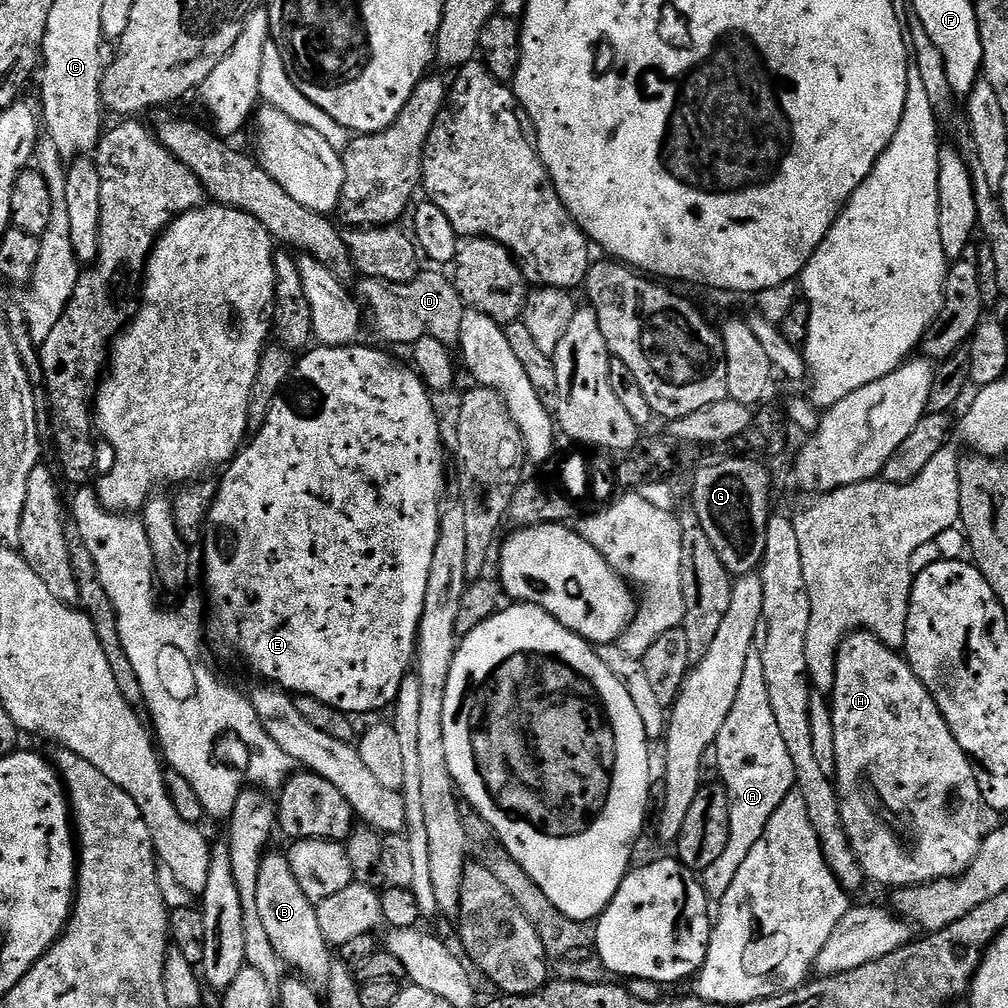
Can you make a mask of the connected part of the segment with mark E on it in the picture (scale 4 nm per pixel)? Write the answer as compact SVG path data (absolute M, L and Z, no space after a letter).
M312 346L303 353L304 356L295 361L295 375L301 376L324 401L320 404L320 413L317 416L299 416L294 409L283 402L276 402L266 414L255 433L256 440L249 439L244 447L240 449L234 466L227 469L224 477L218 480L216 497L212 502L212 508L208 512L207 523L204 526L202 549L204 548L204 580L208 583L208 596L210 601L210 624L220 628L220 632L240 651L240 656L261 676L261 681L271 682L279 686L289 694L296 696L309 696L318 698L318 702L326 702L326 706L334 706L338 710L349 714L356 712L376 712L379 708L395 705L396 695L402 686L405 676L409 675L414 664L416 655L416 635L420 633L420 619L422 618L422 606L426 602L426 582L430 579L430 562L434 562L434 546L438 546L438 534L440 533L440 495L444 492L444 444L440 441L440 420L436 417L436 408L432 405L433 397L424 385L419 374L407 363L399 364L392 356L379 352L376 348L360 348L361 346L349 346L346 348L325 348L323 346Z

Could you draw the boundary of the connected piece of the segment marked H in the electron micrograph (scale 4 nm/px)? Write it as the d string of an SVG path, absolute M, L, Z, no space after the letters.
M863 630L859 632L849 632L847 636L841 639L840 648L836 651L836 677L834 678L834 686L830 693L830 707L832 710L832 721L834 722L834 758L836 759L834 783L836 785L836 794L840 798L842 826L846 826L846 838L850 838L850 846L862 866L865 877L867 877L871 883L873 880L876 884L885 884L888 890L895 890L898 888L915 888L917 884L929 884L932 880L951 880L961 876L976 860L982 839L982 831L980 832L980 808L982 809L982 801L980 799L980 787L976 781L976 768L974 767L973 761L969 760L968 755L962 750L962 746L958 746L958 742L946 722L946 718L938 710L934 698L926 690L924 683L914 674L914 670L909 666L907 659L905 659L897 649L886 647L886 645L881 642L879 638L873 636L871 632Z

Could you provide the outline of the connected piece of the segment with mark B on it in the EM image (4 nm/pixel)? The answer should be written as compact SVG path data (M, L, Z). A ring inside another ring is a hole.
M265 855L258 870L258 914L262 918L262 926L270 938L270 946L274 946L278 958L291 971L292 968L296 971L293 973L299 974L313 985L323 985L330 974L334 956L333 953L328 953L328 939L318 926L316 904L306 898L306 894L302 894L302 888L294 878L294 870L290 870L287 855L272 855Z

